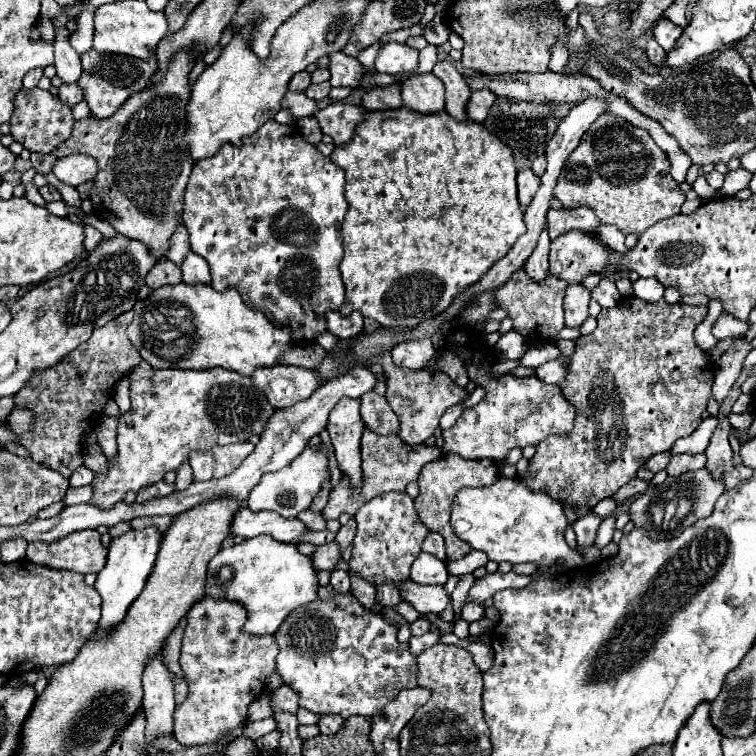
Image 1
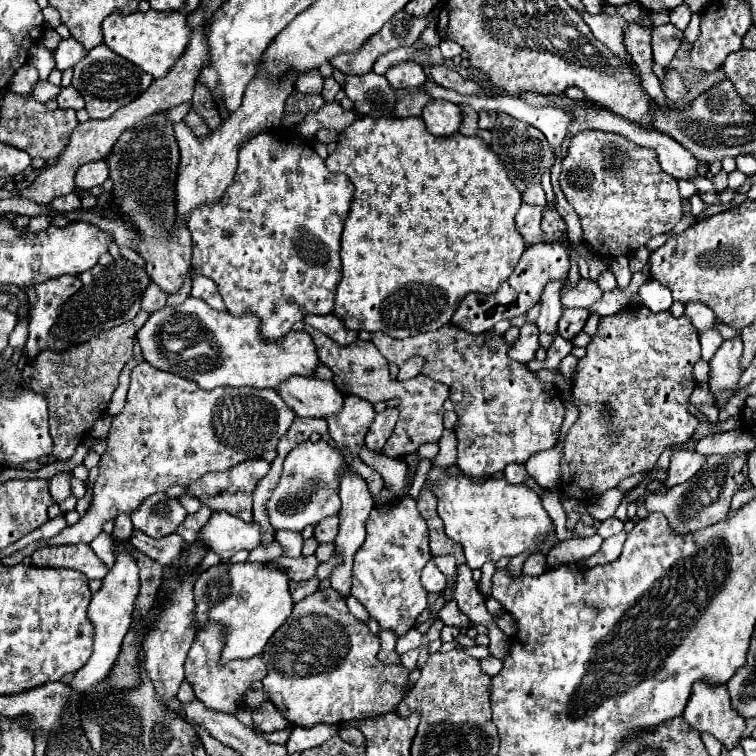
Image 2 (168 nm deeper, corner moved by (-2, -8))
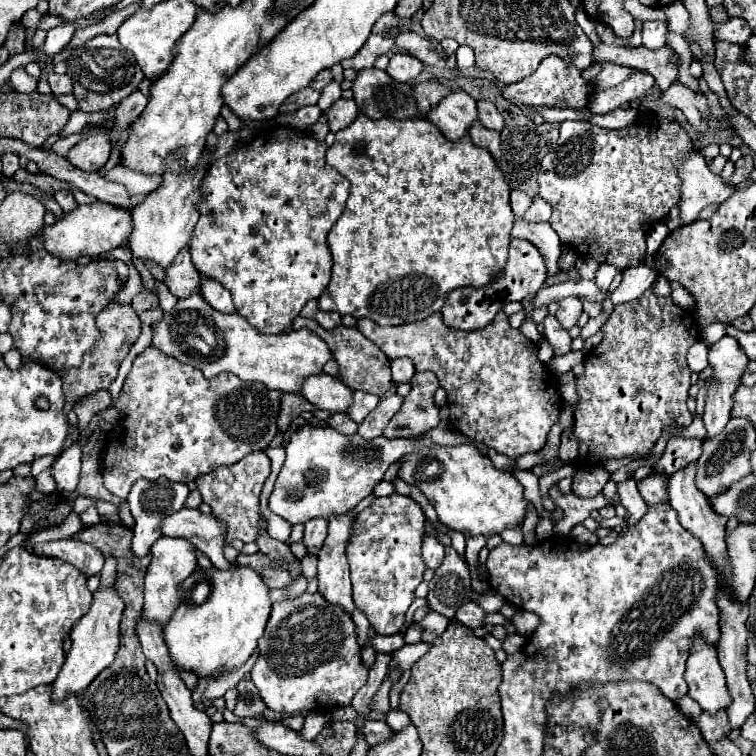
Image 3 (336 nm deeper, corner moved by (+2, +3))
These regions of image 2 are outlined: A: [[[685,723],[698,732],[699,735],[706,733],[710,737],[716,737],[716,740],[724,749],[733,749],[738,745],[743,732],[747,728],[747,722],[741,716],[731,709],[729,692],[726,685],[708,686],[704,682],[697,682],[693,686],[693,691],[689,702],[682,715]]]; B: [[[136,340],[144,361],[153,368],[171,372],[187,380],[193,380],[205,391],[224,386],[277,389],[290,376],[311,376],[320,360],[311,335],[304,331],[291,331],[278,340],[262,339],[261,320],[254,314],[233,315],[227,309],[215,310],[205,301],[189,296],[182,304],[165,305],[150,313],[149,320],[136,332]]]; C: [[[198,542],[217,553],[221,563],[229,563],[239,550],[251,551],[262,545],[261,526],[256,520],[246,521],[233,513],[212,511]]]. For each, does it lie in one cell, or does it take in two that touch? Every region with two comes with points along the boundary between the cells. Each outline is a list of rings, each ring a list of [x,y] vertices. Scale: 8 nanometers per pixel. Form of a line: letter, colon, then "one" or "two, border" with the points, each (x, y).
A: one
B: one
C: one

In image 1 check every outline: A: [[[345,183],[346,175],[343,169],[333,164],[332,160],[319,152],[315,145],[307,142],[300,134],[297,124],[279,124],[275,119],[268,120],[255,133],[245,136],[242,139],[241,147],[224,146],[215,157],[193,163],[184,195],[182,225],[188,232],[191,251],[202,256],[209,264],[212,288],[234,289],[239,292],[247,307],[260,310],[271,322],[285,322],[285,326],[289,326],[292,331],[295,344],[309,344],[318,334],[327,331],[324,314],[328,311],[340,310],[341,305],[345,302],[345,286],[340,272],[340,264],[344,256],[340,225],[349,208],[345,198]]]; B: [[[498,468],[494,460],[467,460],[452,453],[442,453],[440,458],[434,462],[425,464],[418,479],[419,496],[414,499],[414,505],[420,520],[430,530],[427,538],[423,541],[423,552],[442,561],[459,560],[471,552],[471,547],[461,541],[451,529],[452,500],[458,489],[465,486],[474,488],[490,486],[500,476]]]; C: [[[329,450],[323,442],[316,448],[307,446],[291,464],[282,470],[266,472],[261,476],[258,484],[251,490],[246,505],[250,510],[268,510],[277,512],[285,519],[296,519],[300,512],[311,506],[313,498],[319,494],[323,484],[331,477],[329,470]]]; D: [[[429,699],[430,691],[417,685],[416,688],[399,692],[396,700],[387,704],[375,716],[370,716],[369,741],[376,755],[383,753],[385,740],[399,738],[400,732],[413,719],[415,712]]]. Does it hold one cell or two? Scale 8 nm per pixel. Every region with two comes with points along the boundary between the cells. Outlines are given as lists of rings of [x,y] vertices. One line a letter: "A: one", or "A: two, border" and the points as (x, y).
A: one
B: two, border (430, 531), (435, 531), (443, 539), (448, 559)
C: one
D: one

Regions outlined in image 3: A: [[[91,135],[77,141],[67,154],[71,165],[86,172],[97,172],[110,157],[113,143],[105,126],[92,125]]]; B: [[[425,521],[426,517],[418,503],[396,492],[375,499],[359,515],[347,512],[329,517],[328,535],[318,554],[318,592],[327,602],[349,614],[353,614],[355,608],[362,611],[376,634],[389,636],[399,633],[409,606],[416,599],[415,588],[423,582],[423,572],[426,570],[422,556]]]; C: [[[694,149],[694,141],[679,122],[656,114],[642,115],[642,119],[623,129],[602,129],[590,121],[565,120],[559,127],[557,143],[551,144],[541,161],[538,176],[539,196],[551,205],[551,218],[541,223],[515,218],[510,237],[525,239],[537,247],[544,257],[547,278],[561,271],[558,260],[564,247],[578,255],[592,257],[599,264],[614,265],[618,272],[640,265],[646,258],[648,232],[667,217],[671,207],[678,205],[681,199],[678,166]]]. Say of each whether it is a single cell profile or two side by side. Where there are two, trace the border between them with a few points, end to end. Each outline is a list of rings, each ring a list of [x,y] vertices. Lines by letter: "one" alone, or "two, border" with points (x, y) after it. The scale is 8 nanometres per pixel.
A: one
B: two, border (356, 516), (350, 527), (350, 534), (345, 546), (352, 601), (356, 607)
C: two, border (548, 222), (556, 235), (563, 247)

